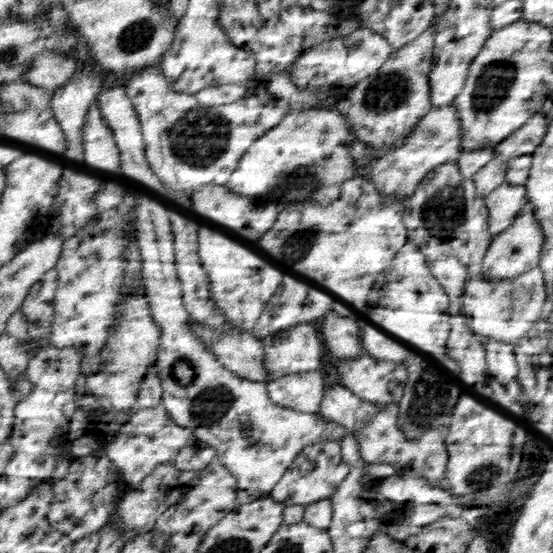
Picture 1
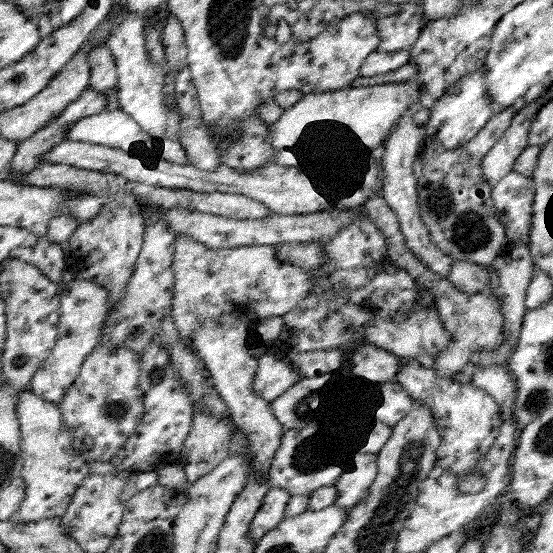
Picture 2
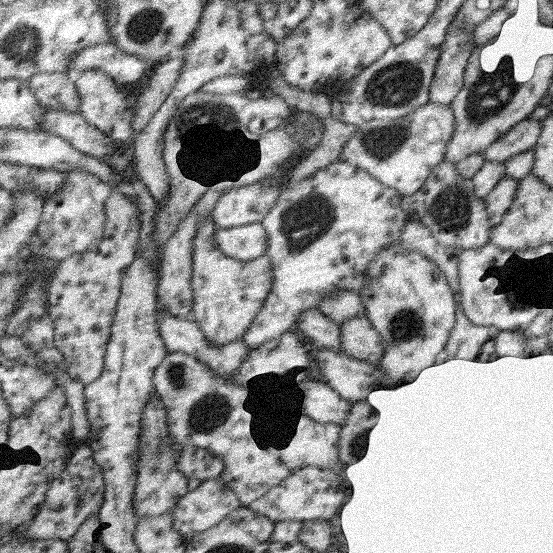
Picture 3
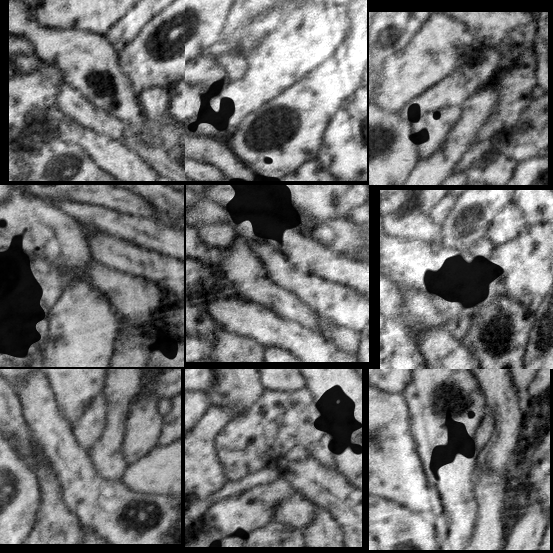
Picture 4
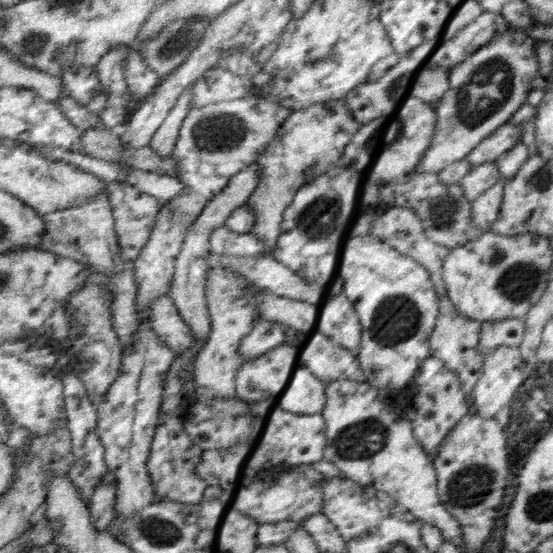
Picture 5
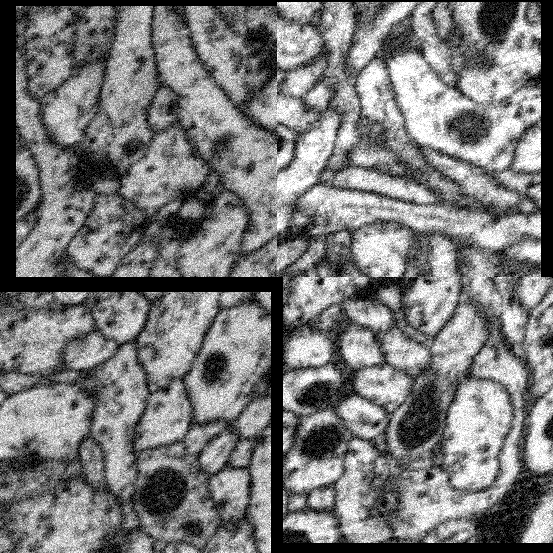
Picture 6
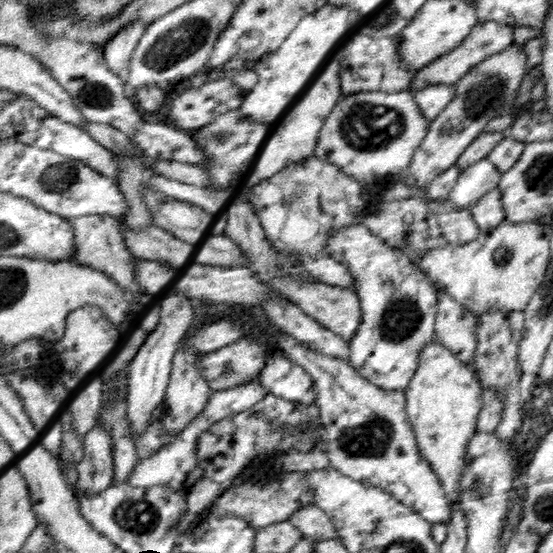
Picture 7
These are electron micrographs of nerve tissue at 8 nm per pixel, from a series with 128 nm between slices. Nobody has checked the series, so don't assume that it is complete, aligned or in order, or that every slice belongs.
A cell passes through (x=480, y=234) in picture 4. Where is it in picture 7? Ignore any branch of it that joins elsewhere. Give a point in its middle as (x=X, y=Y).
(x=473, y=184)

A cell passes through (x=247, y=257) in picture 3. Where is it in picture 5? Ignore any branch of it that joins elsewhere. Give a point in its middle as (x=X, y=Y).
(x=224, y=242)

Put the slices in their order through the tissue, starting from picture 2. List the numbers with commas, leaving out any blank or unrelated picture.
2, 6, 1, 3, 5, 7, 4

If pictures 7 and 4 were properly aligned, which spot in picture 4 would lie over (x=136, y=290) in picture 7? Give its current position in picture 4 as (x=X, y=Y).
(x=123, y=278)

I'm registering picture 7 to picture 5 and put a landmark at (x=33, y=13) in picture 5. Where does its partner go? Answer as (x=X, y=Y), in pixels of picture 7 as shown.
(x=31, y=14)

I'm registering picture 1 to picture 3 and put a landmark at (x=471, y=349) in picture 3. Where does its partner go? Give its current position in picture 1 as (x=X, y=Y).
(x=463, y=365)

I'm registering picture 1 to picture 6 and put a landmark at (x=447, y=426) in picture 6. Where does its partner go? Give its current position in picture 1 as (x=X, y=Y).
(x=448, y=423)

